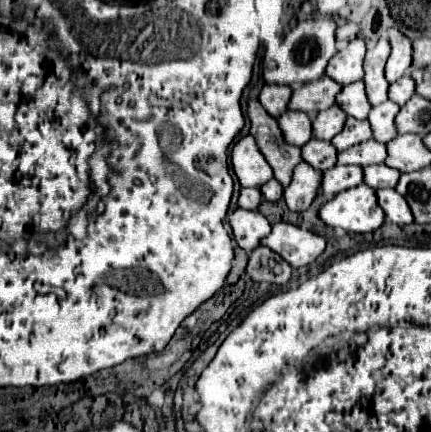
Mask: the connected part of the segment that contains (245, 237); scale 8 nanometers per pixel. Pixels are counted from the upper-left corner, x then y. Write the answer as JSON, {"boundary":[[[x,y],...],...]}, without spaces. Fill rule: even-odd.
{"boundary":[[[234,209],[228,213],[228,223],[232,227],[236,243],[250,253],[254,247],[260,245],[260,239],[264,239],[270,233],[268,219],[258,211],[246,211],[246,209]]]}

